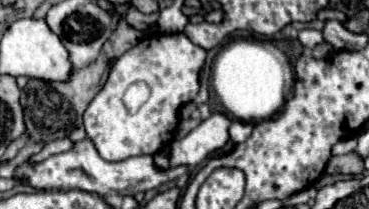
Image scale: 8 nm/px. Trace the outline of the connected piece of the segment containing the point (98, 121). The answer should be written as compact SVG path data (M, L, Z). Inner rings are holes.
M185 34L145 36L141 42L137 42L137 46L115 60L105 86L89 102L83 114L85 132L95 142L101 158L107 162L119 162L131 156L157 154L161 148L165 148L173 140L179 110L199 92L199 70L203 64L205 50L193 44ZM153 62L159 62L159 74ZM133 78L145 78L153 90L153 110L149 110L145 118L129 118L129 114L125 114L125 106L121 106L121 90L125 90L125 82L133 82Z

